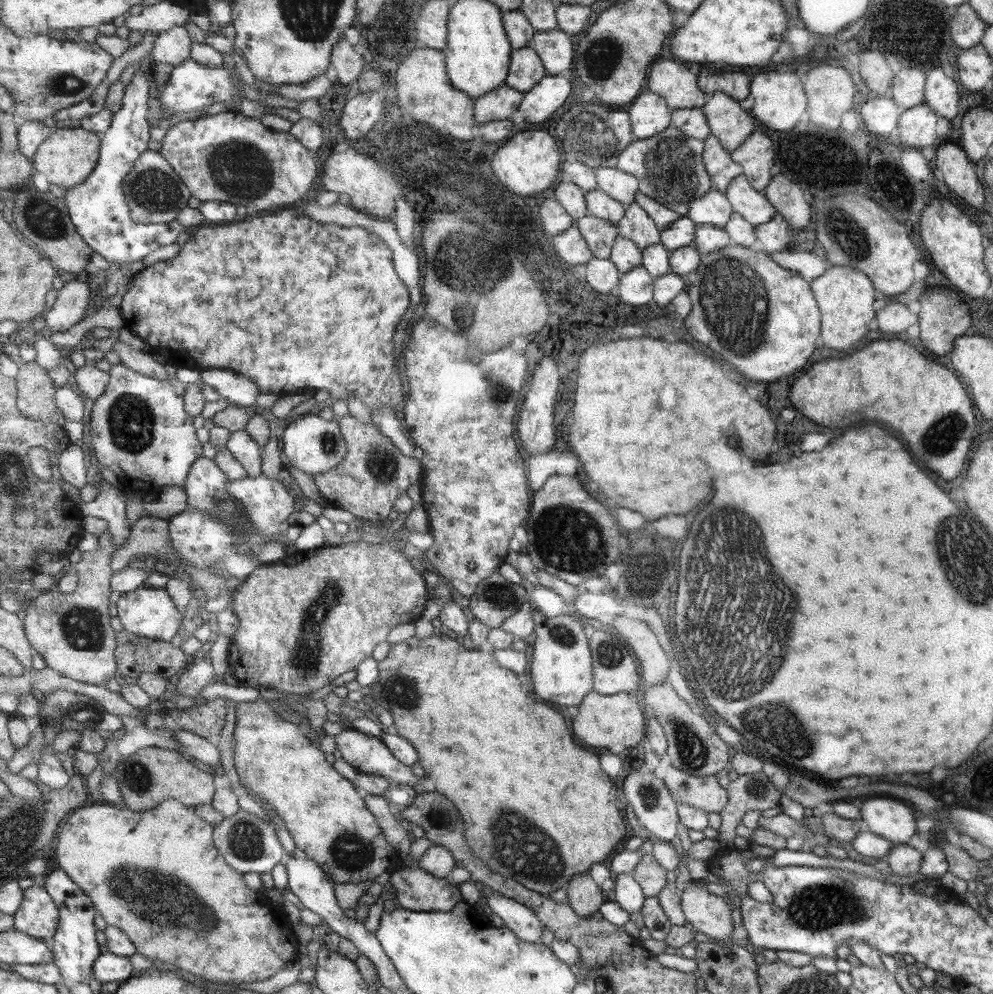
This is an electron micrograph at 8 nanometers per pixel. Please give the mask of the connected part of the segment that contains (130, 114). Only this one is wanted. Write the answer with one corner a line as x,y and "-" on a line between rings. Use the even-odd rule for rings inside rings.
143,66
139,67
137,74
135,74
135,78
133,78
131,83
126,87
123,108
114,114
112,125
106,133
102,134
99,164
83,184
70,188
63,197
68,202
68,209
70,210
70,215
72,221
75,223
77,232
84,237
84,241
88,242
89,246
92,246
94,252
99,253
109,263
116,262
119,265
143,260
143,258
149,256
152,252
162,247
169,246
170,244
175,244
177,240
179,240
181,232
185,230
185,226
178,220
157,224
133,222
132,213
127,206
124,195
125,176
133,170
139,157
149,150
149,140
151,140
152,120
150,119
149,101
152,99
152,94
149,94
149,76
147,75
145,68
143,68

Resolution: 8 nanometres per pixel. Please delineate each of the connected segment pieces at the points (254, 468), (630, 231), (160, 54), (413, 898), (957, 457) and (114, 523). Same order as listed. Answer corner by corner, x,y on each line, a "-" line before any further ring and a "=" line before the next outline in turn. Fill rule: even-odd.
246,430
233,432
226,447
247,469
249,477
259,478
263,474
262,447
=
636,202
625,207
624,216
615,225
621,238
632,239
642,250
660,242
656,223
=
175,26
161,32
155,42
152,57
157,63
167,63
175,68
192,58
193,44
187,28
=
419,866
401,868
393,873
391,882
396,889
396,904
407,910
449,912
461,900
454,883
431,876
=
873,340
849,358
813,364
801,378
795,380
789,400
795,410
799,410
809,420
831,428
839,424
849,426
861,420
879,420
881,424
893,424
889,428
897,430
901,440
905,434
905,442
917,462
939,474
943,480
951,480
961,472
969,452
969,444
975,436
973,406
961,382
953,376
953,372
931,362
921,352
901,340
=
100,480
101,492
94,501
81,502
79,508
85,517
96,517
107,522
107,534
114,535
115,548
121,550
131,535
131,525
128,518
128,503
123,500
119,491
124,491
119,485
109,484
107,480

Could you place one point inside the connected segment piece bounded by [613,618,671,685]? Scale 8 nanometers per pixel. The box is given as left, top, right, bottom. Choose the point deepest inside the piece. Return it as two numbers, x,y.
654,667

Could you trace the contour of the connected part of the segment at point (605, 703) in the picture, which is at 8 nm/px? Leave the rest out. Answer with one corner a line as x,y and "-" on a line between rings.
589,694
589,698
585,698
585,702
581,702
581,706
577,708
577,716
573,718
573,734
577,734
579,740
583,740
587,746
609,746
609,744
623,744
633,748
643,732
645,732
645,718
637,706
637,702
629,700
629,696
633,694
613,694
600,695

